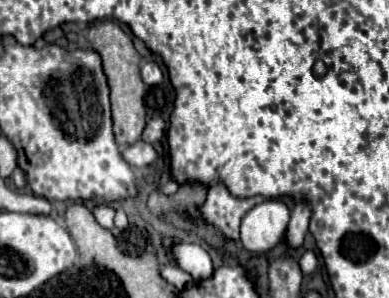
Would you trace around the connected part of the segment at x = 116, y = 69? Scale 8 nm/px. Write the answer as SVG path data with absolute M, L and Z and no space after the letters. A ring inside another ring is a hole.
M99 21L89 27L87 41L103 59L103 71L107 73L107 83L111 89L111 115L113 115L113 133L119 145L131 145L139 141L145 129L145 107L143 95L145 85L139 75L139 53L133 47L131 37L115 21Z

